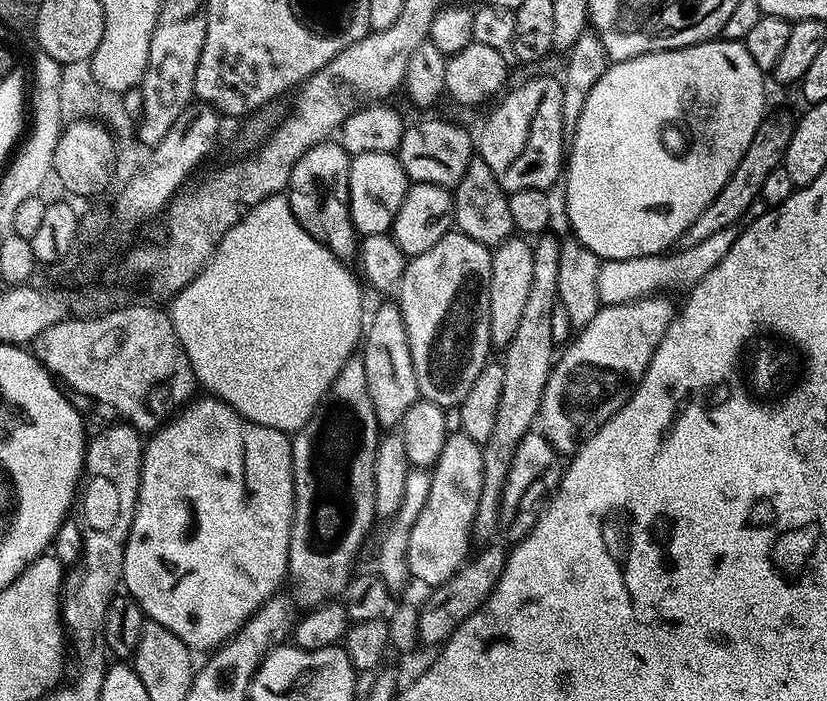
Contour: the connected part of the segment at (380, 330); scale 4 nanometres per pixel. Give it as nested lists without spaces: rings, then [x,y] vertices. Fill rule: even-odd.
[[[397,301],[380,305],[367,325],[361,360],[366,369],[366,382],[370,389],[371,402],[380,418],[399,418],[410,410],[410,406],[420,398],[417,374],[414,373],[413,359],[410,356],[409,339],[406,338],[405,323],[402,322],[400,305]]]

